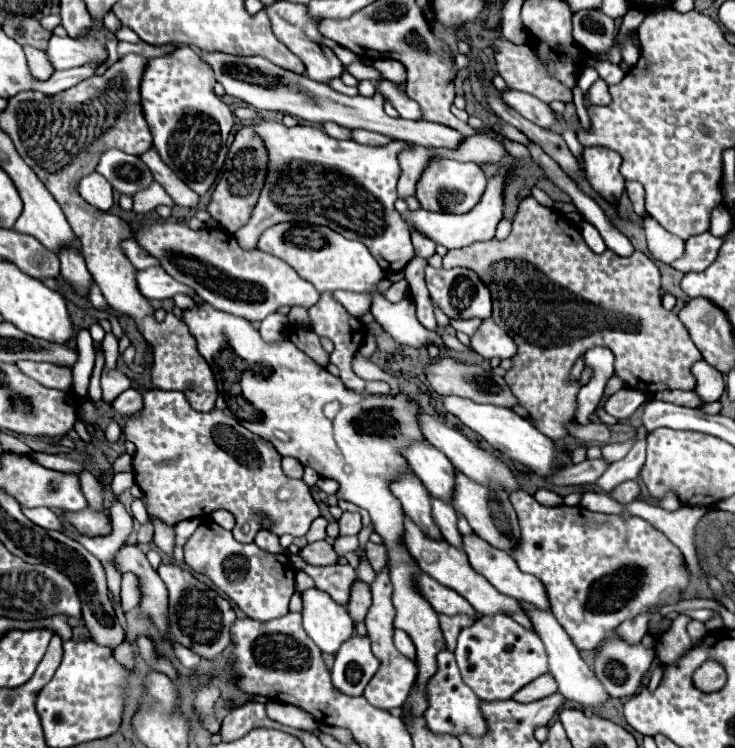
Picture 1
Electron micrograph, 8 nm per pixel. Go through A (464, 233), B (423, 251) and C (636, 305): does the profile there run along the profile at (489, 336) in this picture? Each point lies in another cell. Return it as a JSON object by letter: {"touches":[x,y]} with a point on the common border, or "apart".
{"A":"apart","B":"apart","C":{"touches":[508,334]}}

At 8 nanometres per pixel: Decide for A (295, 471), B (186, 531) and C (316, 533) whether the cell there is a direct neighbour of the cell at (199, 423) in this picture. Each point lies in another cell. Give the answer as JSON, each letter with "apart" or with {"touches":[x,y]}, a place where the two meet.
{"A":{"touches":[286,473]},"B":{"touches":[188,519]},"C":{"touches":[310,525]}}

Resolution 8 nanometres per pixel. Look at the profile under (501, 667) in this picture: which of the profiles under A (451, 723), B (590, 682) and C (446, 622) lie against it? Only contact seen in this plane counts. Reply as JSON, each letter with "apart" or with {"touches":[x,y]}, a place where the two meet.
{"A":{"touches":[463,678]},"B":{"touches":[544,647]},"C":{"touches":[461,632]}}

